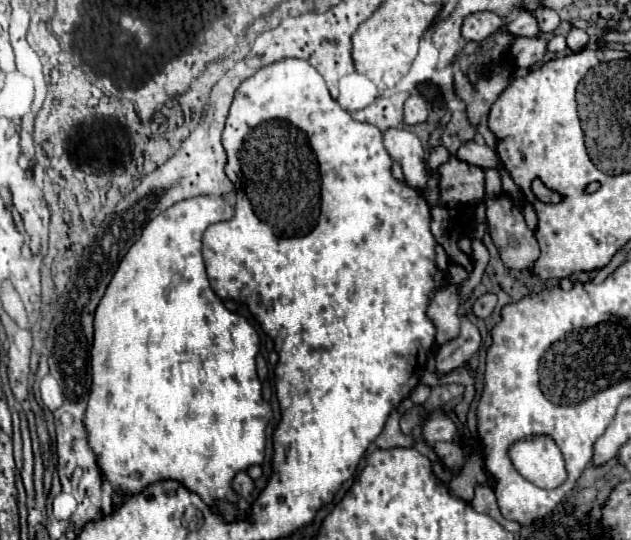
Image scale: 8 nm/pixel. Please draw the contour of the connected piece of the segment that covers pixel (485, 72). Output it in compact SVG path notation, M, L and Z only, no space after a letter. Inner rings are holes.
M498 31L496 35L480 41L480 43L466 43L466 47L456 55L454 59L454 89L456 95L466 103L466 113L472 123L472 127L484 137L488 147L496 147L496 137L488 129L488 111L492 103L500 97L500 93L506 89L506 81L514 71L514 65L508 57L508 45L514 37Z

